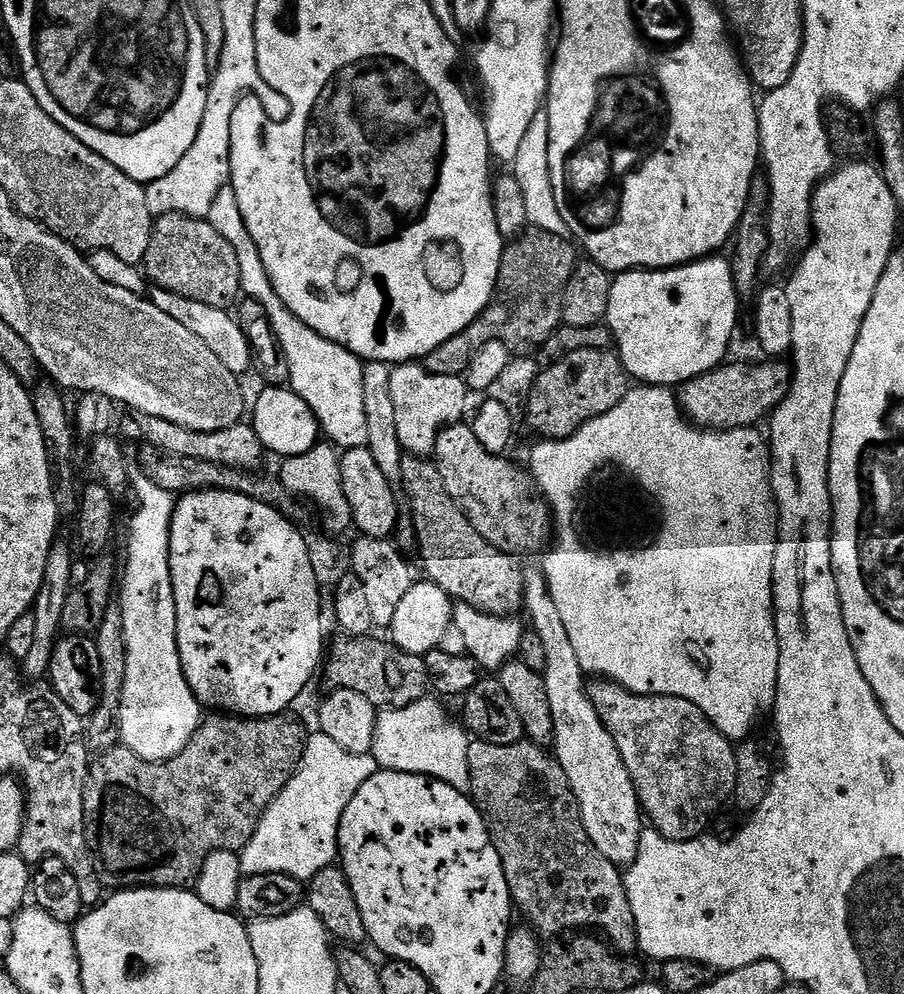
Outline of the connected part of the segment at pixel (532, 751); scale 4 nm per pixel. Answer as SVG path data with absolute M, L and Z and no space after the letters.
M473 739L468 745L468 761L472 779L471 799L484 815L488 832L502 858L513 905L529 920L525 921L532 931L541 938L560 938L581 930L595 930L603 934L617 952L635 953L638 948L636 922L630 910L624 872L610 862L594 842L590 842L566 770L562 770L555 755L547 747L531 742L494 746L485 740Z

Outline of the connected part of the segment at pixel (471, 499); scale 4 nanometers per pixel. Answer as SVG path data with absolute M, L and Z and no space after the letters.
M461 422L457 424L452 424L440 433L440 437L437 439L436 449L434 451L434 463L438 471L442 474L442 482L446 482L446 490L450 494L450 498L454 498L456 503L463 508L464 513L470 518L470 522L478 530L478 534L482 534L482 538L486 538L486 542L490 542L498 550L508 553L509 556L514 556L517 558L524 558L527 552L540 552L543 553L545 549L553 543L554 540L554 517L552 515L552 509L549 508L547 500L541 498L539 495L534 494L534 480L527 471L524 472L516 464L511 464L510 461L504 460L503 455L488 452L482 446L482 442L478 442L478 438L474 434L474 430L467 423Z

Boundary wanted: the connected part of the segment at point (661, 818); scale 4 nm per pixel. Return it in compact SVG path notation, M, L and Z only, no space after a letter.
M603 678L597 679L595 683L593 683L590 688L592 701L598 710L598 714L602 718L602 722L606 726L606 730L610 730L610 734L618 746L618 752L622 754L622 762L626 766L626 770L630 770L632 781L636 787L636 793L640 795L640 806L643 815L650 821L651 827L671 840L701 839L701 837L711 829L708 827L711 826L712 819L716 816L716 811L718 811L727 800L729 803L729 801L733 799L736 791L738 766L736 765L736 748L734 747L733 741L726 739L710 722L710 718L706 718L706 714L701 708L694 706L694 702L690 702L686 698L674 698L673 696L643 696L637 692L626 690L620 684L615 684L613 680L605 680Z

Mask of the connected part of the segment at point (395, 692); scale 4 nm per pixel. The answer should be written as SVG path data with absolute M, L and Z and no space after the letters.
M341 635L336 645L331 645L326 658L328 680L333 689L345 688L362 694L377 709L401 708L425 699L429 695L428 670L423 656L415 656L397 648L387 639L375 640L375 635Z

